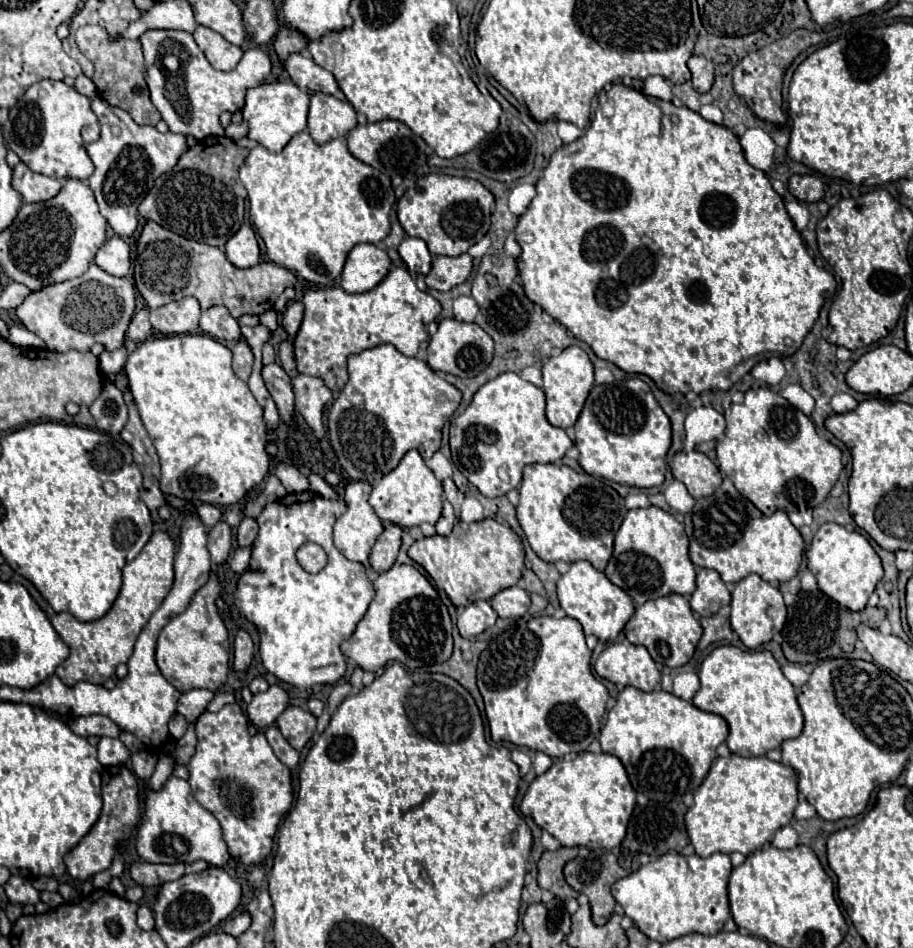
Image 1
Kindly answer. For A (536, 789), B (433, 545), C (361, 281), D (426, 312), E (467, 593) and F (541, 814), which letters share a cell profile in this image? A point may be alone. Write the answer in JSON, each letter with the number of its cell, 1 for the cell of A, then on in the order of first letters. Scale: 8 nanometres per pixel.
{"A":1,"B":2,"C":3,"D":4,"E":2,"F":1}

